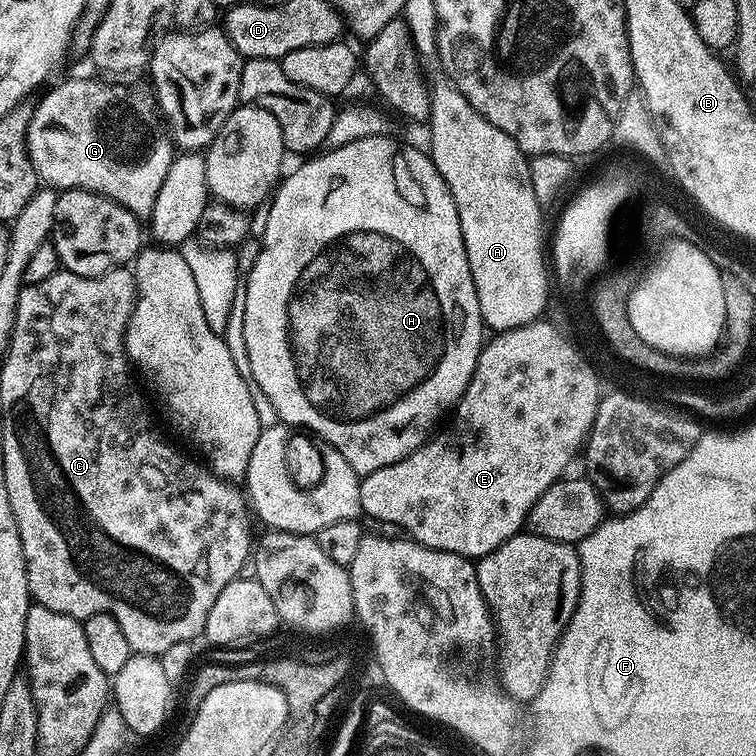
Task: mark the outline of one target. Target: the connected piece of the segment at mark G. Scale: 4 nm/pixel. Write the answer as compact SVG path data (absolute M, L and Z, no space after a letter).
M68 80L65 84L60 84L57 88L46 93L40 100L40 105L32 108L32 121L28 127L28 161L34 166L37 177L45 185L56 190L66 188L86 188L91 192L102 192L106 196L111 196L113 200L127 206L130 211L141 218L151 217L154 210L154 198L158 198L158 190L162 190L162 182L166 182L166 170L170 170L174 159L174 146L170 141L167 131L156 125L156 108L152 105L152 96L148 92L124 92L117 100L108 101L108 92L104 88L99 88L96 84L91 84L88 80Z

